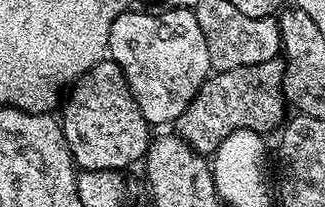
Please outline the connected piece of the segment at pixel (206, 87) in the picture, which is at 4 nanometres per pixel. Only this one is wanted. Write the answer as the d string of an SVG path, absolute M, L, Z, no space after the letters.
M276 58L269 62L261 62L257 66L237 66L237 70L208 75L187 109L179 115L179 139L193 152L211 154L226 136L242 128L260 134L268 134L267 132L271 131L274 133L285 120L283 65L284 61Z

